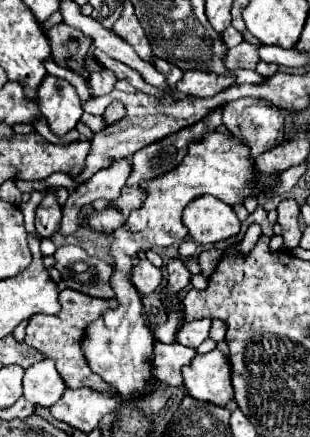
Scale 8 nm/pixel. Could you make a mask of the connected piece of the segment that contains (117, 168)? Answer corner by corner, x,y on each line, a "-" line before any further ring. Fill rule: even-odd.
122,158
122,160
114,160
110,164
110,168
102,168
100,172
96,172
90,180
86,180
78,190
74,190
66,204
62,206
62,234
72,234
76,232
76,228
80,226
78,220
78,210
98,198
106,198
106,200
116,200
120,196
120,190
124,188
128,176
132,172
132,164

